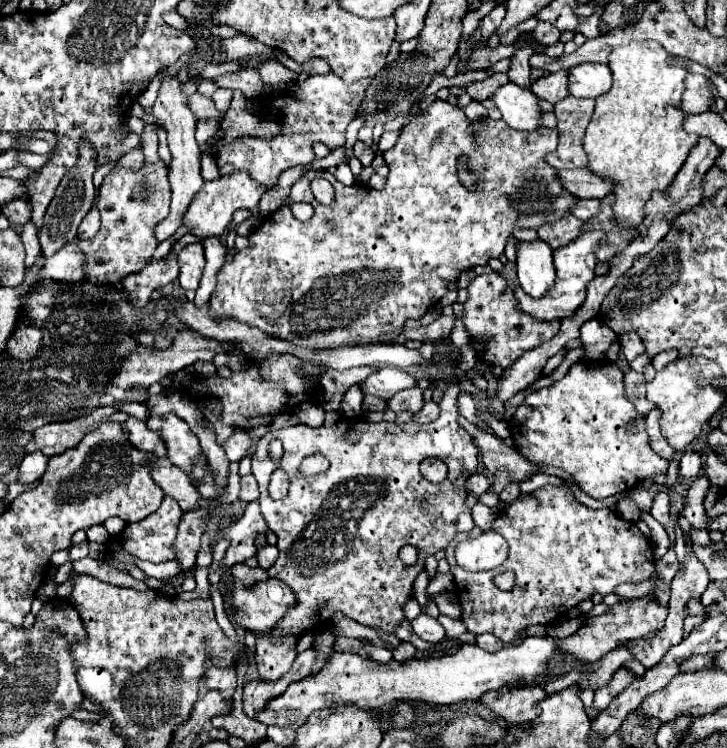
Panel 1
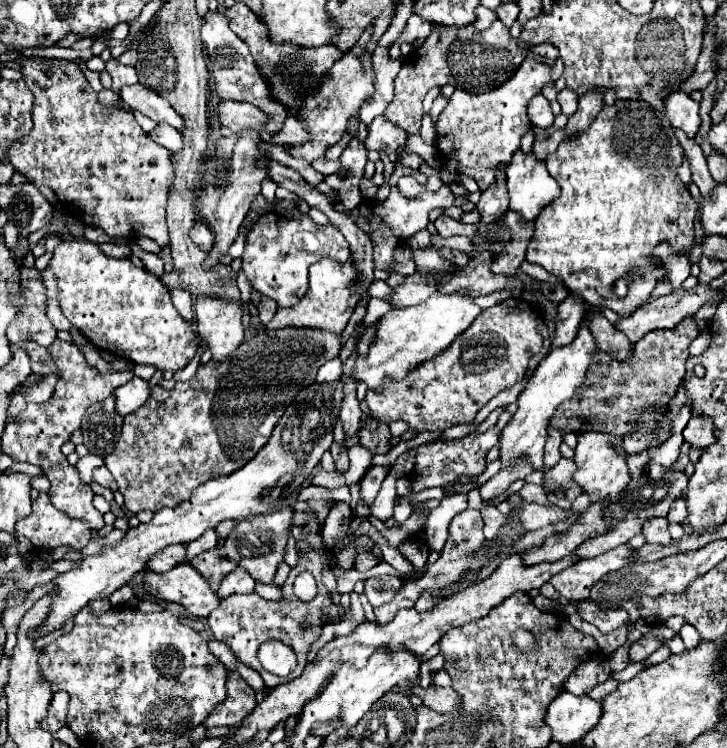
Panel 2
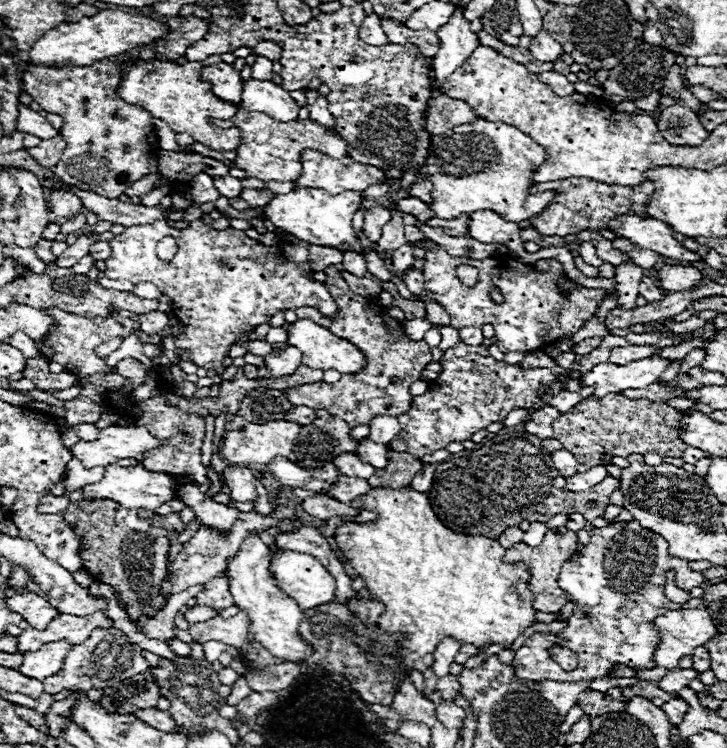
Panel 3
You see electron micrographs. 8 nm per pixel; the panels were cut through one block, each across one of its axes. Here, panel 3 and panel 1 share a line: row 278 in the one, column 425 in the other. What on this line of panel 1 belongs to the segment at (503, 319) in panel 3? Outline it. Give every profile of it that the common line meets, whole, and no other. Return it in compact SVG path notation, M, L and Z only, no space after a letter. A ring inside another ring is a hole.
M448 382L448 390L446 390L444 398L440 400L440 418L434 420L434 422L430 422L430 424L420 424L420 422L406 422L406 424L380 422L380 424L374 424L374 422L366 422L366 420L362 420L362 418L350 418L350 420L340 420L340 422L332 424L330 428L326 428L326 426L310 428L310 426L302 426L302 424L300 424L300 426L290 426L290 428L282 428L282 430L272 430L272 432L268 432L268 434L260 440L258 450L256 450L256 454L252 456L252 474L256 476L258 486L260 486L260 508L262 508L262 516L264 516L264 520L268 522L268 528L278 536L276 548L278 548L278 552L280 552L280 554L278 554L278 560L268 568L268 576L270 576L270 578L278 578L278 580L282 580L284 584L288 584L288 586L292 588L292 592L296 594L296 602L294 602L292 610L290 610L284 618L280 618L280 622L276 622L276 626L274 626L272 630L264 630L264 632L252 630L252 634L254 634L256 638L260 638L260 636L270 636L270 638L302 636L304 632L324 630L324 628L328 628L328 622L332 622L332 616L334 616L336 612L342 612L342 614L346 614L350 620L354 620L354 622L358 622L358 624L364 624L364 626L378 628L378 630L382 630L382 632L386 632L386 634L394 634L394 630L404 622L404 612L402 612L402 608L404 608L404 604L412 598L412 584L414 584L416 576L424 570L424 560L426 560L426 556L436 554L438 550L444 550L444 548L448 546L448 542L450 542L458 532L470 532L470 530L476 526L474 520L472 520L470 508L466 508L466 504L464 504L464 500L466 500L466 496L468 496L464 484L466 484L466 480L468 480L472 474L476 474L476 470L478 470L478 448L474 446L474 440L468 436L468 432L464 432L464 430L460 428L460 424L458 424L458 406L456 406L458 394L460 394L460 386L458 386L456 382ZM272 440L280 440L282 446L284 446L284 452L282 452L282 458L280 458L280 460L272 460L272 456L270 456L268 444L270 444ZM310 454L322 454L322 456L326 456L326 458L330 460L330 470L328 470L328 474L306 476L306 478L298 476L298 466L300 466L300 462L302 462L306 456L310 456ZM426 458L440 458L442 462L446 462L446 466L448 466L448 478L446 478L444 482L432 484L432 482L428 482L428 480L420 474L420 468L418 468L418 466L420 466L420 462L426 460ZM276 468L284 470L284 472L290 476L290 492L288 492L288 496L286 496L284 500L272 500L272 498L268 496L268 482L270 482L270 476L272 476L272 472L274 472ZM406 544L418 548L418 560L416 560L416 564L412 564L412 566L404 564L404 562L400 560L400 556L398 556L400 548L406 546ZM314 576L330 576L328 580L332 580L332 582L320 582L320 580L314 578Z

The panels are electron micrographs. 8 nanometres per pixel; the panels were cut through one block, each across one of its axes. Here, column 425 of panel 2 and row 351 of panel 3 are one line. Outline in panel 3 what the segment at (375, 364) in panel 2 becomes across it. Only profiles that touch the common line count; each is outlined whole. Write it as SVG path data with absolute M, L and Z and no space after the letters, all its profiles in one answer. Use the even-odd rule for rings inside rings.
M302 318L302 320L296 320L294 324L290 324L288 346L296 346L302 352L302 364L308 368L314 368L314 370L320 368L320 370L338 370L340 374L354 374L354 372L360 372L362 368L366 368L366 364L368 364L360 348L356 348L348 340L334 336L330 330L314 324L308 318Z

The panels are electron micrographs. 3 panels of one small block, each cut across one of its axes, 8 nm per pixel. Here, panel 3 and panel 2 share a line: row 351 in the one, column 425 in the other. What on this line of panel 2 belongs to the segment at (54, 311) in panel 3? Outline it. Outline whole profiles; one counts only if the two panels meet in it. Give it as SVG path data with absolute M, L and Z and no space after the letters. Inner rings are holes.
M500 20L482 32L474 26L448 28L440 24L430 32L420 48L406 56L400 74L394 78L394 98L388 104L384 116L396 126L404 128L408 134L418 134L422 120L422 100L430 88L452 84L454 88L460 86L470 94L490 92L512 78L528 50L530 48L526 44L510 36L510 30Z

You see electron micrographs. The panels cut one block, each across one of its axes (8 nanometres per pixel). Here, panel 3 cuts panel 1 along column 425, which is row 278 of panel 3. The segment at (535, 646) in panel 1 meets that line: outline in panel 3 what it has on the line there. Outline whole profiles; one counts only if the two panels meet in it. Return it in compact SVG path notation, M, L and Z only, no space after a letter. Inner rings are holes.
M664 264L658 270L658 286L668 292L680 292L698 286L702 280L702 272L694 266L670 266Z

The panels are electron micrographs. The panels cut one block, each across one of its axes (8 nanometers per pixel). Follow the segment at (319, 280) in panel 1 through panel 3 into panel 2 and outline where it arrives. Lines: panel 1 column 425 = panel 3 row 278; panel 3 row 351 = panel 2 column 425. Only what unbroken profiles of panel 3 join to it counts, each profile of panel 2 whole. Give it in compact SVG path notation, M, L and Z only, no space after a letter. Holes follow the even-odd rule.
M396 162L396 168L394 168L394 174L390 178L390 186L392 186L392 192L386 200L382 202L360 202L354 210L352 210L352 218L358 220L358 218L366 218L368 224L370 224L370 240L372 240L372 246L374 246L374 266L380 268L380 270L386 270L386 272L392 272L392 264L394 264L394 250L396 246L400 246L402 242L406 242L408 238L412 238L416 232L424 230L430 222L428 214L430 210L434 208L450 208L454 204L454 194L450 192L450 186L444 184L438 192L428 192L424 190L422 194L418 194L416 198L406 198L398 192L398 180L400 176L416 176L418 178L418 170L412 170L408 166L404 166L402 162Z

